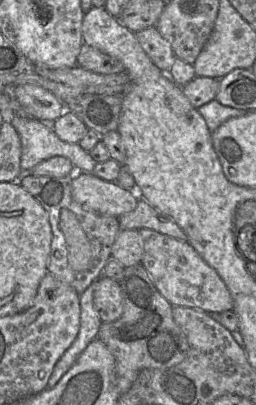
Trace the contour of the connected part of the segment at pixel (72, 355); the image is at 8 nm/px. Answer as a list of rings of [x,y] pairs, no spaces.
[[[103,273],[96,278],[82,294],[79,295],[81,315],[78,335],[71,346],[55,364],[46,389],[52,389],[63,375],[72,367],[87,346],[97,338],[102,322],[94,307],[94,291],[102,276]]]

